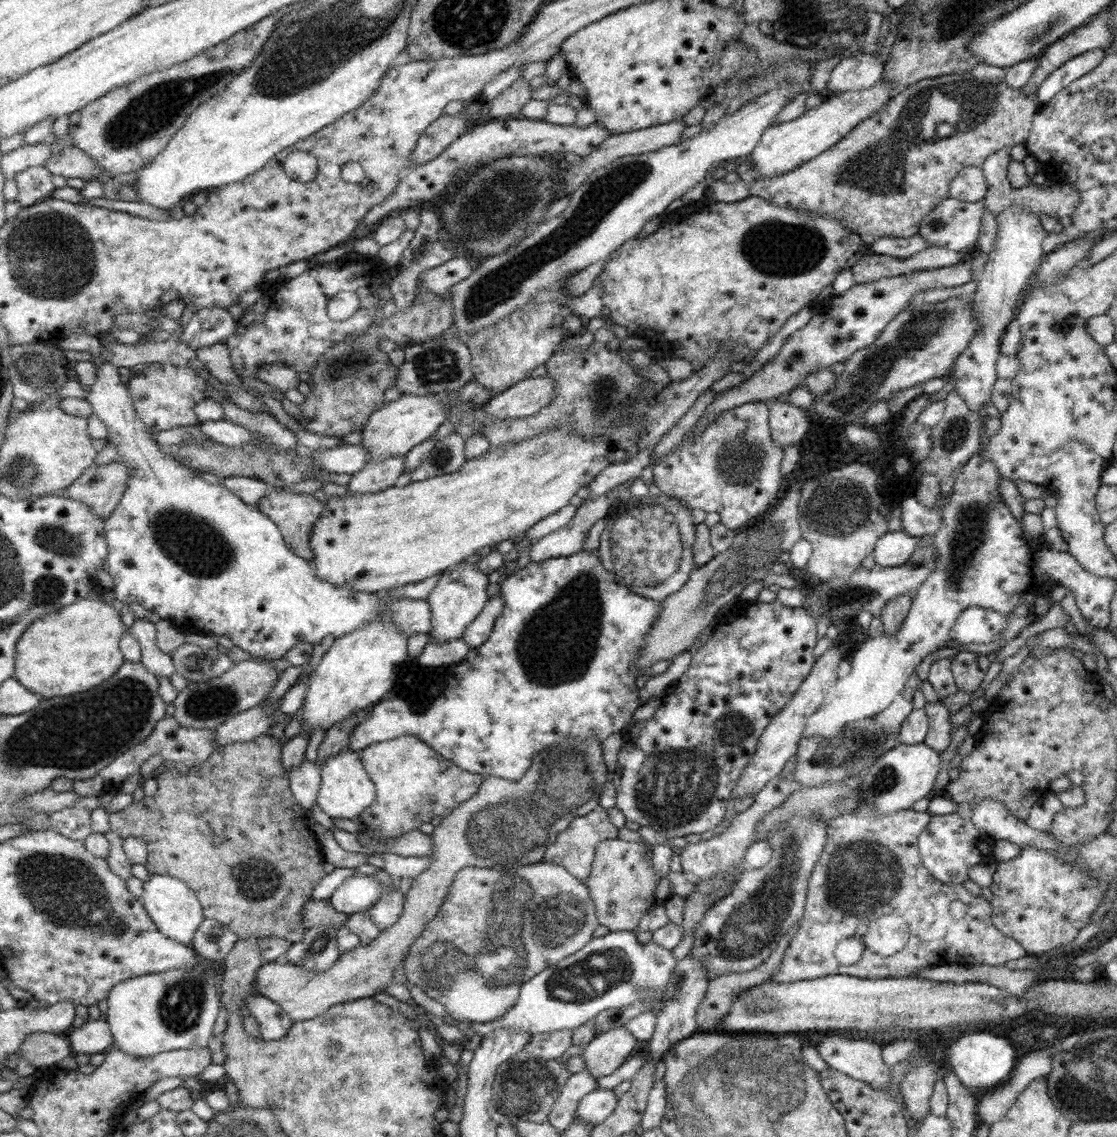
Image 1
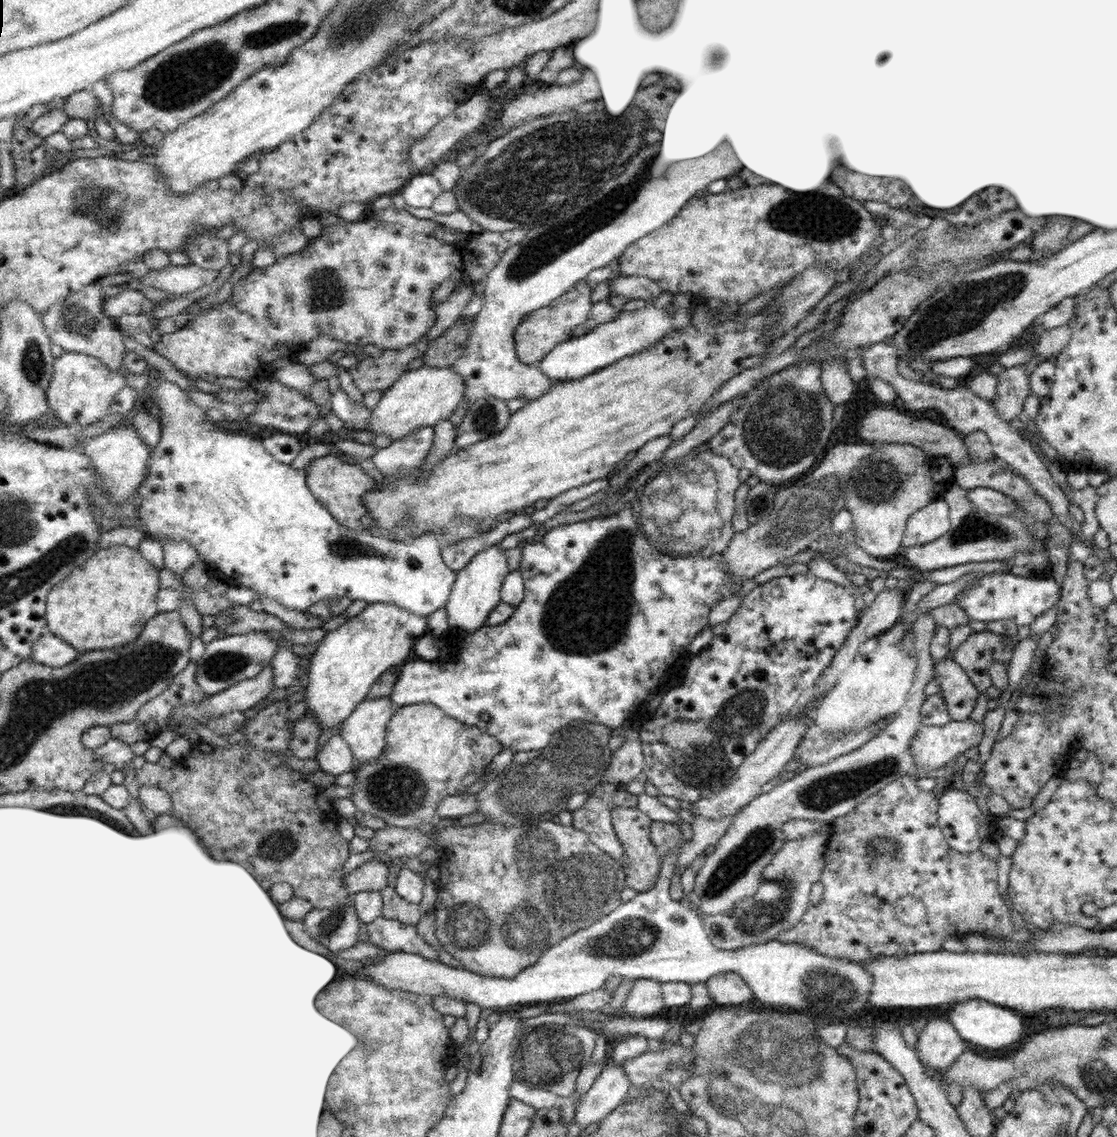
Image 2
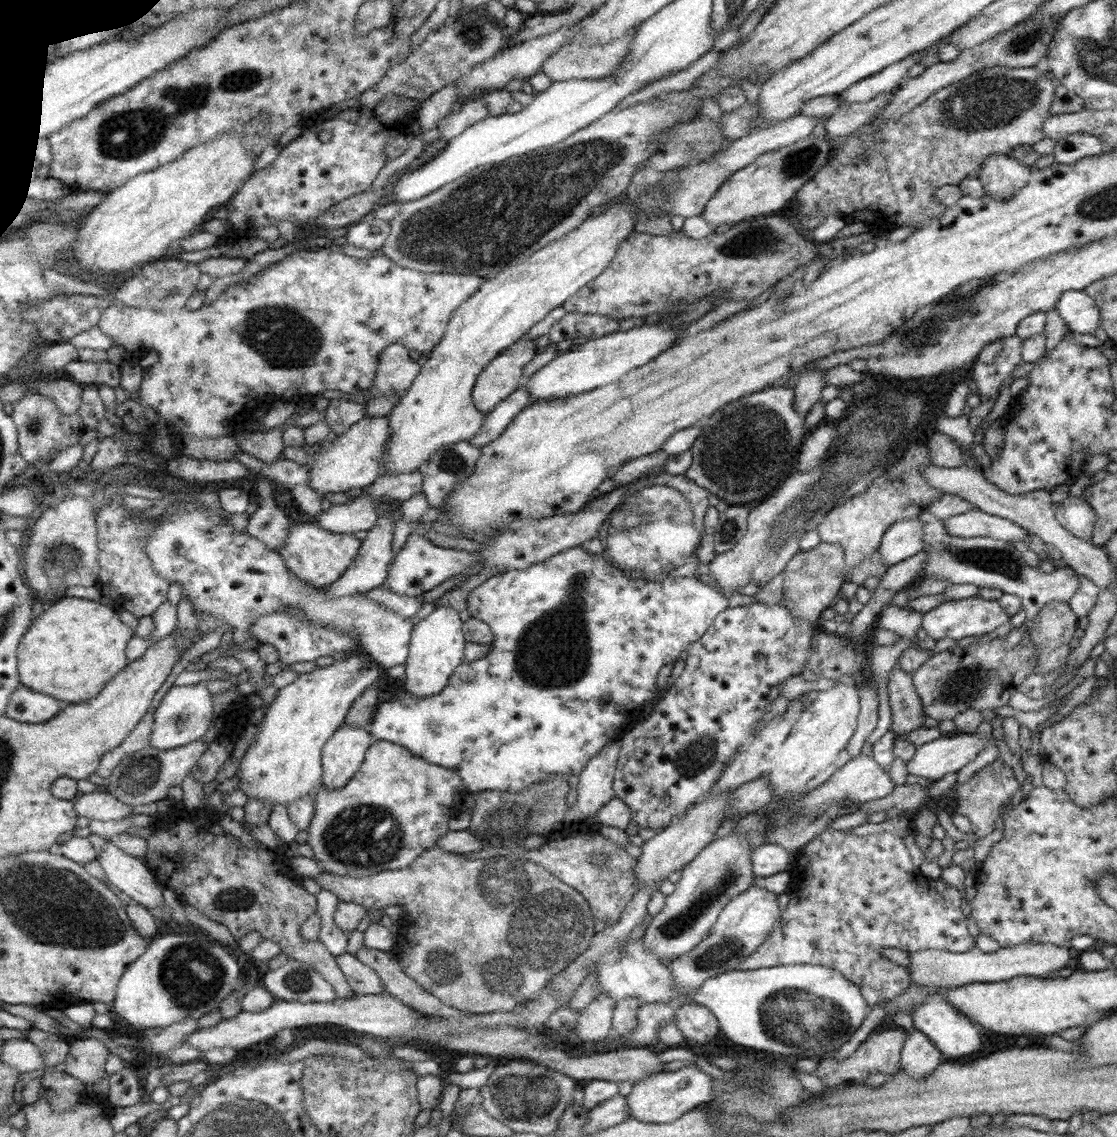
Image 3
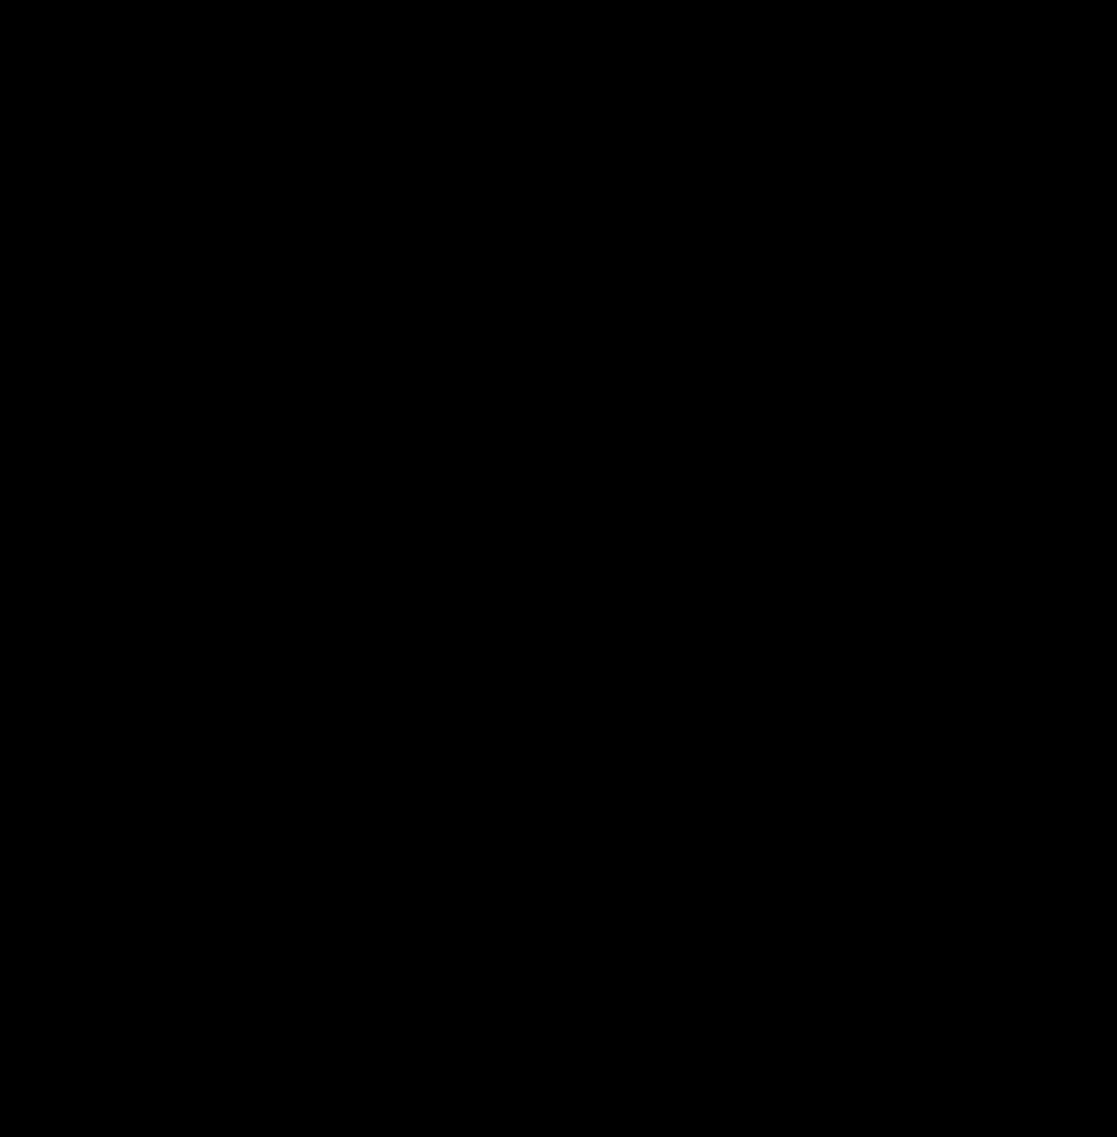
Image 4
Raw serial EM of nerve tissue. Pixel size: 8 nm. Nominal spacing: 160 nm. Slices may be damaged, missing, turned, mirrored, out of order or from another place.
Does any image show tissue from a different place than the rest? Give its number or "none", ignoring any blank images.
none

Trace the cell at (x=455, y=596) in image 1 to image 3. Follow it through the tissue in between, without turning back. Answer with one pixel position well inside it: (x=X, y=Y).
(x=439, y=645)

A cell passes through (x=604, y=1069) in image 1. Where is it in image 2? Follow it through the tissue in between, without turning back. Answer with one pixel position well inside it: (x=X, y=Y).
(x=645, y=1001)

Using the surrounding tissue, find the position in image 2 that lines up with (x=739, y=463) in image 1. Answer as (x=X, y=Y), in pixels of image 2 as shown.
(x=778, y=433)

